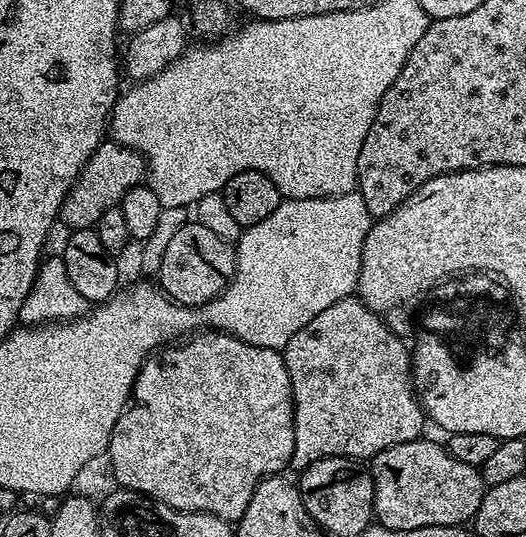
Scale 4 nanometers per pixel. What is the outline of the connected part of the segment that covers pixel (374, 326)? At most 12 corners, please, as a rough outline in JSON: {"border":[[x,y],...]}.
{"border":[[356,297],[283,349],[295,449],[422,438],[411,351]]}

